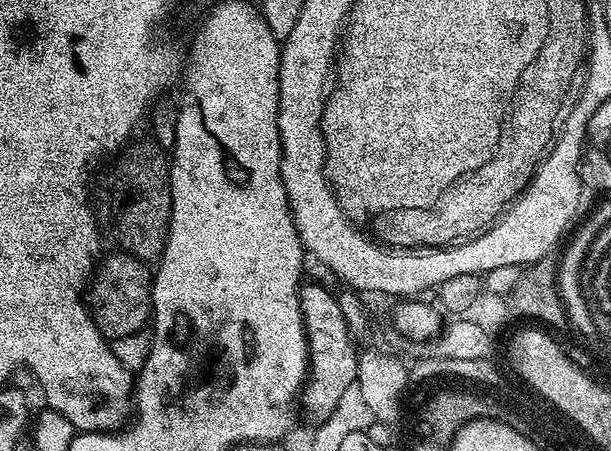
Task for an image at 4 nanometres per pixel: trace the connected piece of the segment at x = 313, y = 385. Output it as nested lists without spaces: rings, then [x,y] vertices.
[[[314,282],[303,285],[298,291],[302,323],[306,329],[306,343],[310,349],[310,368],[304,393],[300,398],[300,410],[312,424],[328,420],[336,409],[340,396],[348,386],[358,380],[358,362],[360,350],[354,346],[356,339],[350,335],[344,312],[340,312],[338,295],[332,289]]]

